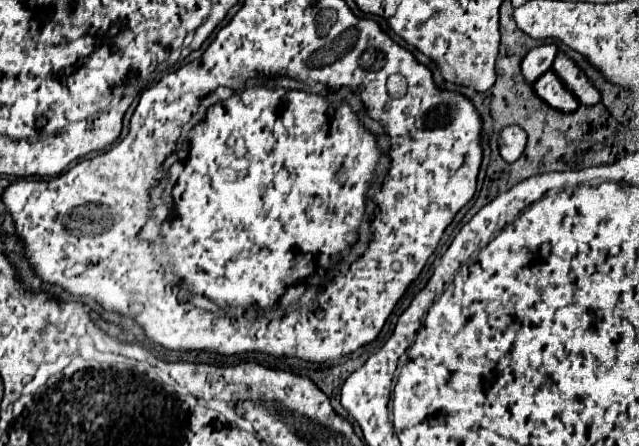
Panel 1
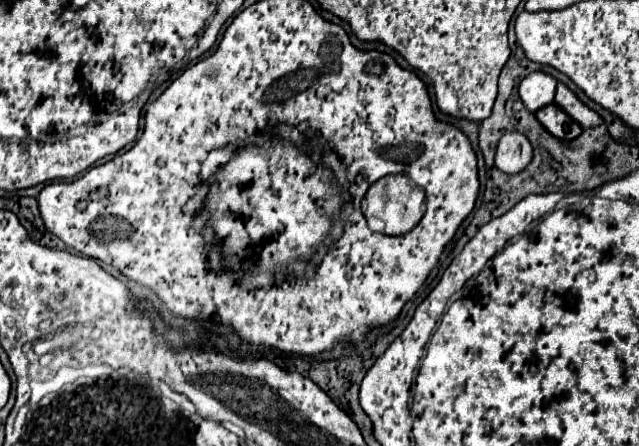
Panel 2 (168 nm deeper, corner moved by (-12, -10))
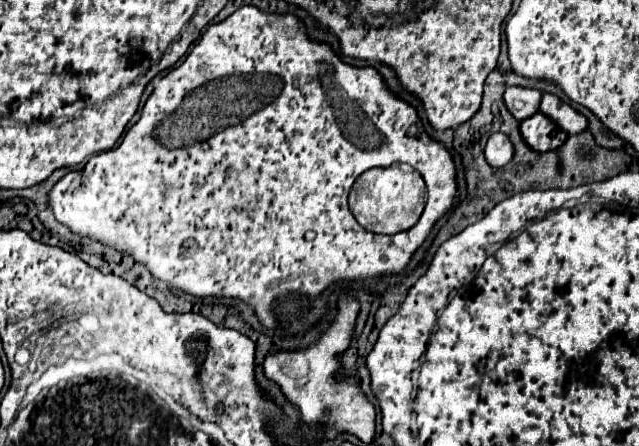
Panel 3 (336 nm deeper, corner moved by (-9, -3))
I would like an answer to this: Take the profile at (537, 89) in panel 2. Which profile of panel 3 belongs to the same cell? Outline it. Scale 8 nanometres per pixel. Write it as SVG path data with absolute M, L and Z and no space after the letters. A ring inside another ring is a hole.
M511 86L511 88L505 90L503 98L505 98L505 104L507 104L509 112L517 120L525 120L525 118L533 116L535 112L539 112L541 90L537 90L537 88L523 88L523 86Z

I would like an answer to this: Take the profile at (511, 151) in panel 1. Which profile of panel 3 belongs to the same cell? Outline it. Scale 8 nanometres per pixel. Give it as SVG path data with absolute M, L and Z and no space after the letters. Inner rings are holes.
M503 132L491 134L491 138L487 140L487 146L485 146L487 162L495 168L501 168L501 166L509 164L513 156L515 156L515 148L513 148L509 136Z

